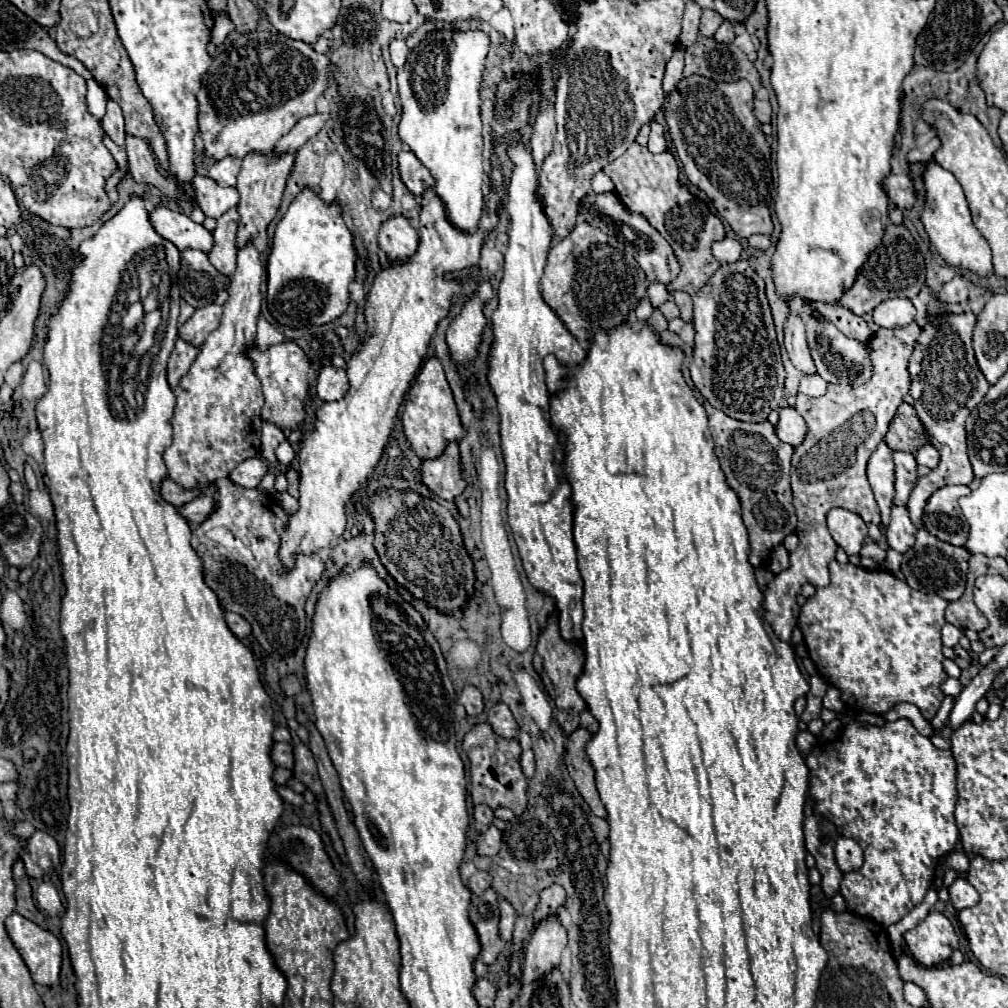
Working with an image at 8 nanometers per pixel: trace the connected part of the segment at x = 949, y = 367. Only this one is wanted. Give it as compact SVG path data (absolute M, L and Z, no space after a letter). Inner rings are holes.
M973 311L967 313L943 313L933 315L927 319L927 323L921 327L921 335L915 343L913 355L909 359L909 373L911 373L911 389L909 395L913 397L913 407L921 419L921 423L927 427L927 435L931 445L939 451L941 461L931 473L923 479L917 479L907 507L911 521L915 525L921 523L923 505L927 499L945 485L969 485L973 481L971 463L967 459L967 443L965 443L965 419L975 409L981 399L985 397L989 383L979 371L971 333L975 325Z

